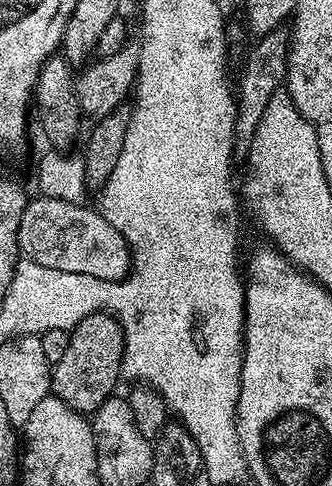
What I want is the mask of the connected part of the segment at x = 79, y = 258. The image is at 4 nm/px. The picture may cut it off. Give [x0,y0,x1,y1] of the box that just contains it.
[19,197,133,282]

